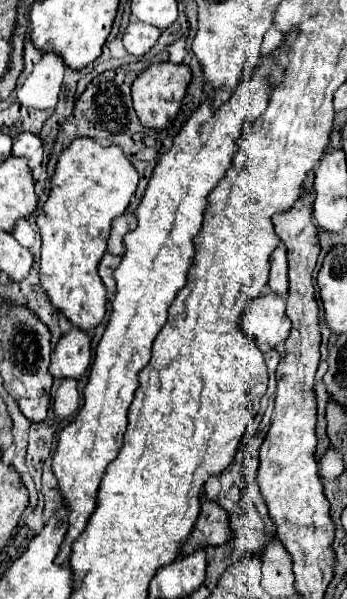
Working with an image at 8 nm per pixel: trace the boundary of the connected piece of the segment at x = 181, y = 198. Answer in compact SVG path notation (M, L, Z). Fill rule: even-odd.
M294 28L286 34L282 48L264 54L254 76L244 80L222 106L216 110L212 108L214 96L200 104L176 134L172 148L160 156L154 174L150 176L144 198L136 208L138 228L124 236L126 252L122 254L122 262L114 272L118 290L112 302L110 322L96 348L90 378L84 386L84 406L72 424L60 432L52 462L52 470L70 508L68 532L58 554L58 564L64 564L70 558L74 540L84 530L86 520L96 508L96 492L104 476L104 468L122 448L128 408L138 388L138 374L152 358L152 342L166 324L168 308L178 290L184 288L188 270L194 262L194 238L202 226L206 196L232 166L244 122L254 122L266 110L270 92L286 72L288 52L296 36L298 30Z

